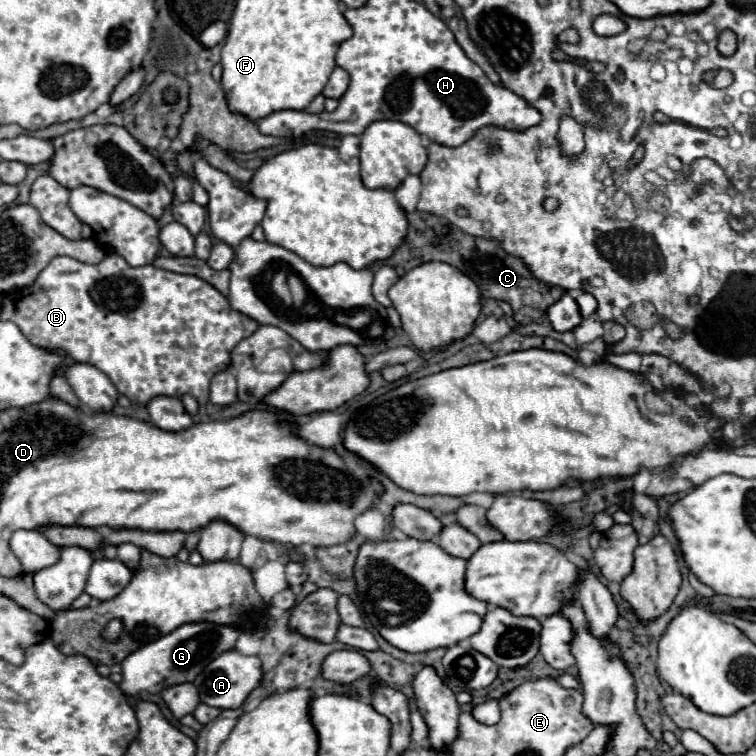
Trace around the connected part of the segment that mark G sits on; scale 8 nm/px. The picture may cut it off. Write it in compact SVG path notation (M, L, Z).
M214 623L182 625L176 631L168 633L166 637L132 651L120 665L122 667L122 681L118 687L124 695L138 695L140 691L160 693L160 691L174 687L174 685L194 683L198 673L212 659L216 659L224 651L234 649L236 639L238 639L238 631L232 631L232 627L220 627Z

